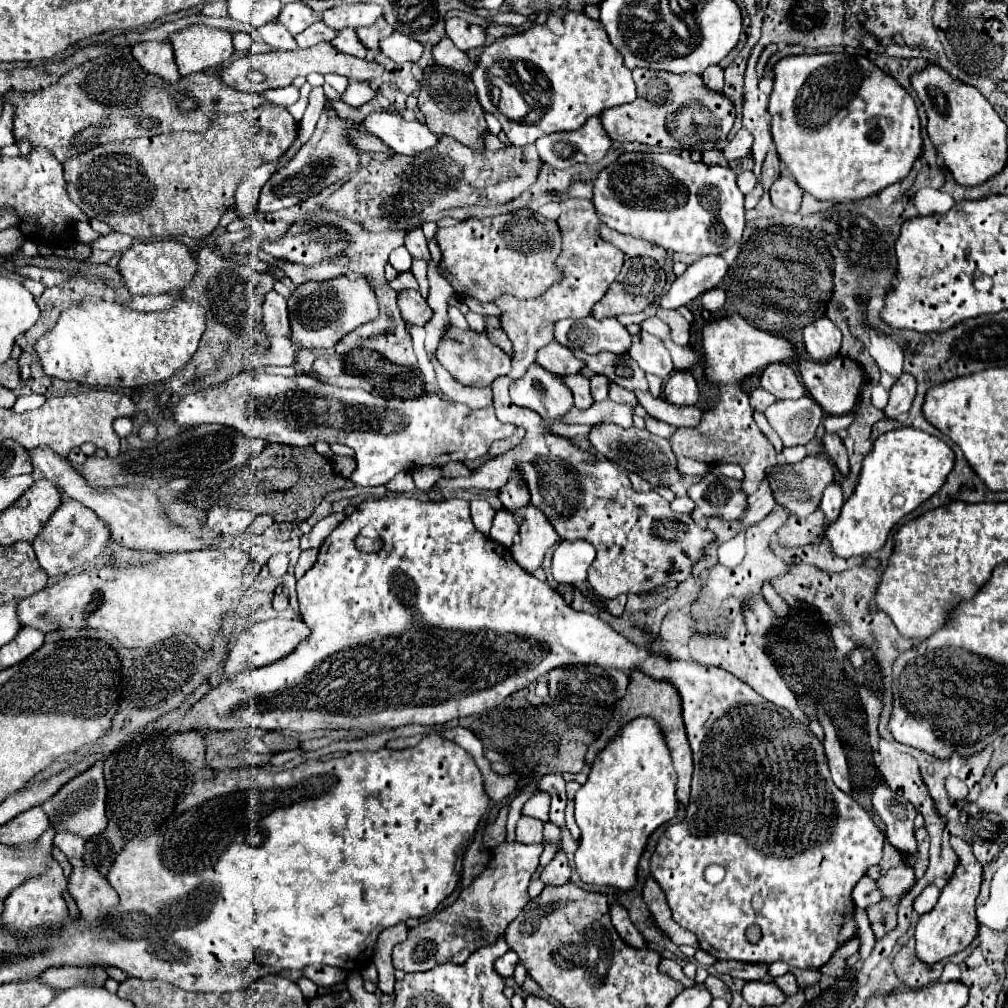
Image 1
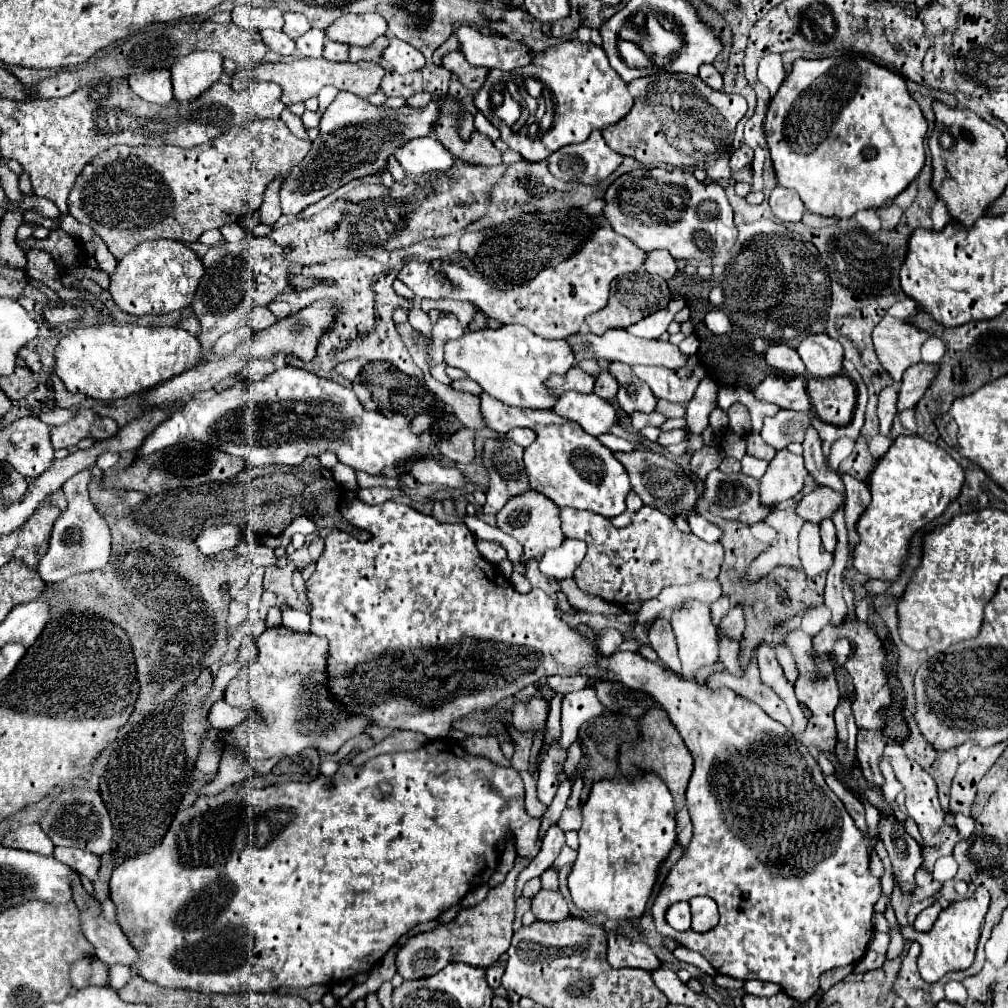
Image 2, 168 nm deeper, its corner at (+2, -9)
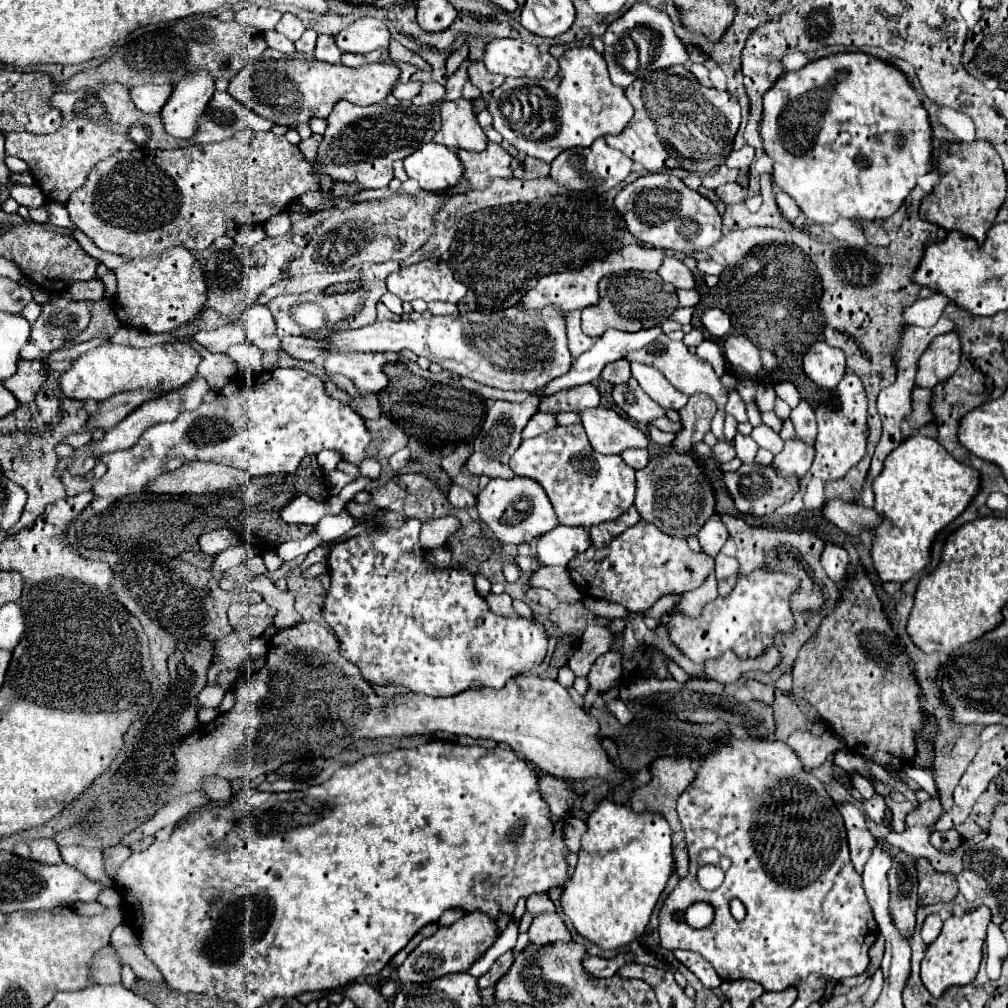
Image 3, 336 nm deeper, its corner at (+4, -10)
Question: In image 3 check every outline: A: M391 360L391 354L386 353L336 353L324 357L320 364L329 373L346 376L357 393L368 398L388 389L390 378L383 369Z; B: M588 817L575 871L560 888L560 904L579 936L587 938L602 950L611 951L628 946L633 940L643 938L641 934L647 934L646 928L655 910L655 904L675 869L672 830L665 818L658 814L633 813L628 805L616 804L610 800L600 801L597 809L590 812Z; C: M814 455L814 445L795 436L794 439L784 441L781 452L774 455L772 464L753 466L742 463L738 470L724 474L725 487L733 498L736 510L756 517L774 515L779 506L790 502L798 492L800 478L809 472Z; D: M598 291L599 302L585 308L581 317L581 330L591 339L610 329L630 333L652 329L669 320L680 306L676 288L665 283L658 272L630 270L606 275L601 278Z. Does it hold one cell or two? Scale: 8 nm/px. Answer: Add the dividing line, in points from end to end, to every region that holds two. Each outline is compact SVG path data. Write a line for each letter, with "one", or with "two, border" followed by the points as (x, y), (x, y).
A: one
B: one
C: two, border (772, 463), (773, 467), (781, 475), (788, 476), (794, 474), (799, 479)
D: one

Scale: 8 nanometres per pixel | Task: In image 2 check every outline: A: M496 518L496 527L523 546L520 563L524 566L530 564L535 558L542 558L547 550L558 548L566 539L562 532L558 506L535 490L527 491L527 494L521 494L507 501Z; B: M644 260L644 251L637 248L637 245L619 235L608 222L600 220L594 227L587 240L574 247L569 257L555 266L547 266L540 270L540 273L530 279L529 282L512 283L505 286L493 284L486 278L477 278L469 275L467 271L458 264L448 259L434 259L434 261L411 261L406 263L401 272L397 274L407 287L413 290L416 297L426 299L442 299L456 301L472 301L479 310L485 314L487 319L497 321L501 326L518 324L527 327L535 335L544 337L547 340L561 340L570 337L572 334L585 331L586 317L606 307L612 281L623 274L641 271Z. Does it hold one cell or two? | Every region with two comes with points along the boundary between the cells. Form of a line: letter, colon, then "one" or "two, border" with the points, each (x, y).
A: one
B: one

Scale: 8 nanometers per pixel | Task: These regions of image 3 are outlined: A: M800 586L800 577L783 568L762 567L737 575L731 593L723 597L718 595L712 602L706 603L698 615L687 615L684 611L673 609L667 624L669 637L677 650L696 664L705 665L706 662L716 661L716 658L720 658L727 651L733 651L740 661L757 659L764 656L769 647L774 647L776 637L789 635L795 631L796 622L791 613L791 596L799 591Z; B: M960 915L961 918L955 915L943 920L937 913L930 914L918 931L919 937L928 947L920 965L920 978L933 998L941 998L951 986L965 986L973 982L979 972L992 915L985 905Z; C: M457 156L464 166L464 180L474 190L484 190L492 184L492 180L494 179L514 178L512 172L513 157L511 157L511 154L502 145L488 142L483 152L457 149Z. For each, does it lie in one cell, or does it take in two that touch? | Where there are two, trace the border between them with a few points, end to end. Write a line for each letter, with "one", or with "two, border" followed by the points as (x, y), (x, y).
A: one
B: two, border (943, 920), (938, 935), (928, 946)
C: one

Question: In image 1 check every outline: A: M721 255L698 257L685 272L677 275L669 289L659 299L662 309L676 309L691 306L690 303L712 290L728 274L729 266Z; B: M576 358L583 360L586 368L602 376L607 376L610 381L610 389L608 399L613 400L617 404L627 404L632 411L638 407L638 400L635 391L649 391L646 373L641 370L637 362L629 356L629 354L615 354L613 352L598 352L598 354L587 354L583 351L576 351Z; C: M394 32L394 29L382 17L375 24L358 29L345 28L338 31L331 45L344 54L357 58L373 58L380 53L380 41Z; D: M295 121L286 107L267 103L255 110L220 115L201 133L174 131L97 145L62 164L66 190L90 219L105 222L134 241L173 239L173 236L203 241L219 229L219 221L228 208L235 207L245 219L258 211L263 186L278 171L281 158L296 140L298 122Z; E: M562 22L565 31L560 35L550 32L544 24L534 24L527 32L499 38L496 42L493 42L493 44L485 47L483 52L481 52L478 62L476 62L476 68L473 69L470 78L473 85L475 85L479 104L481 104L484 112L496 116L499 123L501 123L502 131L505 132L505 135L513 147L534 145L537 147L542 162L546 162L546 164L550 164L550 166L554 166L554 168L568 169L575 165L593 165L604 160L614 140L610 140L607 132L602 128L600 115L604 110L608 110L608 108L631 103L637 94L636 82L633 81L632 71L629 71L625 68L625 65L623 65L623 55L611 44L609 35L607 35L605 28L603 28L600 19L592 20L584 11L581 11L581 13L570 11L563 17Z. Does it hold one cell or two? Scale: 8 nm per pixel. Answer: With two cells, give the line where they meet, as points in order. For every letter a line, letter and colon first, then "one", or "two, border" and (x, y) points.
A: one
B: two, border (610, 383), (613, 382), (634, 391)
C: two, border (355, 29), (356, 37), (364, 45), (368, 57)
D: two, border (279, 160), (276, 159), (257, 166), (246, 177), (236, 188), (234, 206)
E: two, border (599, 116), (592, 115), (577, 129), (555, 131), (543, 135), (534, 144)

